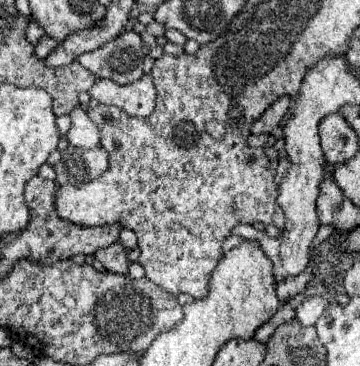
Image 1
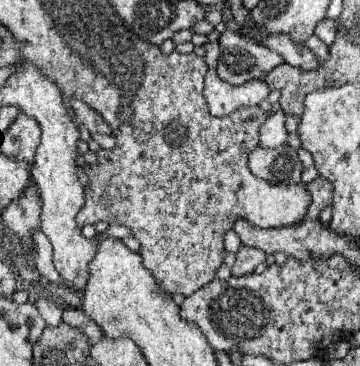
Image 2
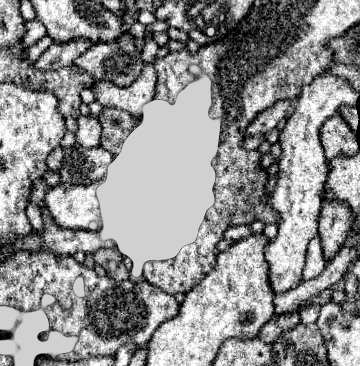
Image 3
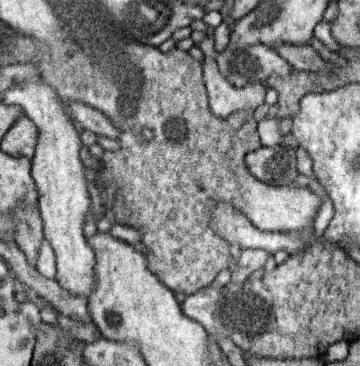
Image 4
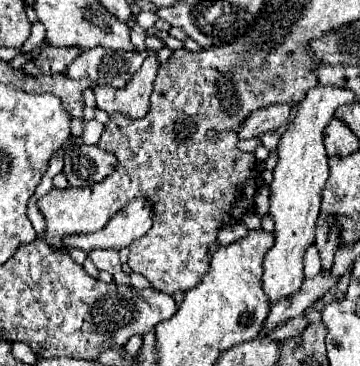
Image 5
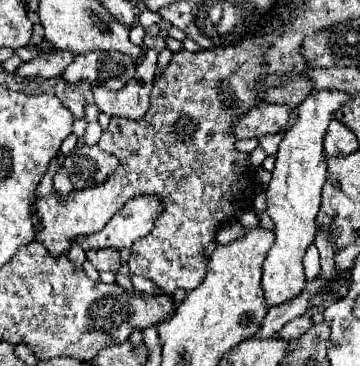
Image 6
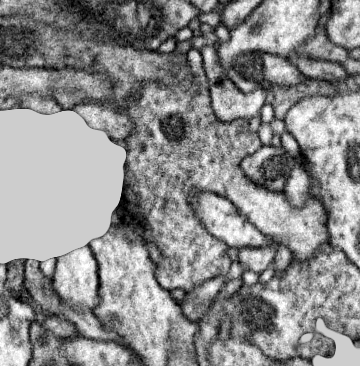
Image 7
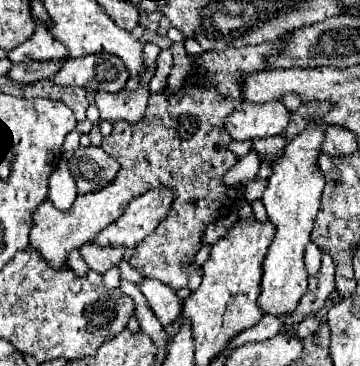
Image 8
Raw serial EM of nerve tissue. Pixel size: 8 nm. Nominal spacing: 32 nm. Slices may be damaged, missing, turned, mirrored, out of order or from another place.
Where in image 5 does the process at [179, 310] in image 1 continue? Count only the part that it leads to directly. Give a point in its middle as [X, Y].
[43, 298]

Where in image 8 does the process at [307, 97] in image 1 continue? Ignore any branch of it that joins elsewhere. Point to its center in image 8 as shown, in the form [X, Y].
[293, 198]

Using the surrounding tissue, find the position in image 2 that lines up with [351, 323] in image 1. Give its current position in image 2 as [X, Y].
[8, 323]

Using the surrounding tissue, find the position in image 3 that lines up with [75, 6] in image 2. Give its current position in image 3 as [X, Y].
[284, 6]

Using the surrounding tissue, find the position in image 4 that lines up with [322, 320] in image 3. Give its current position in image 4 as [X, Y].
[37, 320]

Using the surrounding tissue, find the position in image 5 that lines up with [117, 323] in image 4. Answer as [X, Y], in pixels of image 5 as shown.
[242, 323]

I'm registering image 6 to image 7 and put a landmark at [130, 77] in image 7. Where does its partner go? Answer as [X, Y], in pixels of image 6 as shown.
[229, 77]

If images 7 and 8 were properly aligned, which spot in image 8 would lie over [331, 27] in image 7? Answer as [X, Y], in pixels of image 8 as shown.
[28, 27]

